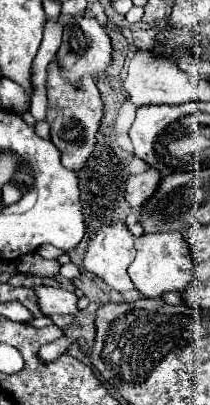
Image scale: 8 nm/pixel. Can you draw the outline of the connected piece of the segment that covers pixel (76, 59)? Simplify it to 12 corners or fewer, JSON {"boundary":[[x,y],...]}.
{"boundary":[[96,17],[66,25],[56,61],[64,77],[106,71],[110,37]]}

